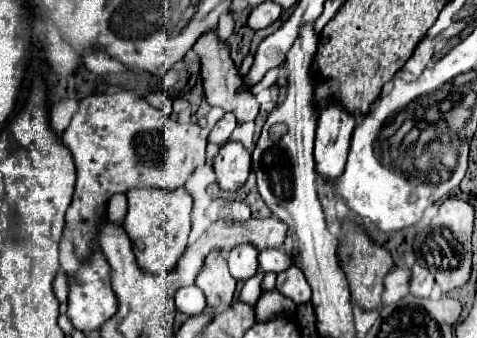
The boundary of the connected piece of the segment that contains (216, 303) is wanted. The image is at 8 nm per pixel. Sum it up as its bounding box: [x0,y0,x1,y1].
[195,253,235,311]

